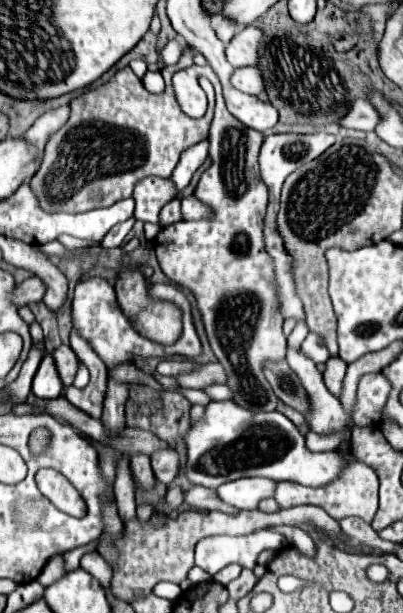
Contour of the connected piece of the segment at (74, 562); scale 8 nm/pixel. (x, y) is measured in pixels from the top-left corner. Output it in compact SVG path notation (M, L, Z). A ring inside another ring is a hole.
M100 535L99 538L97 538L96 540L90 542L89 544L87 544L85 546L81 546L81 547L73 549L69 552L66 552L63 555L64 560L65 560L66 570L72 571L72 570L76 569L77 567L79 567L80 559L82 558L82 556L88 552L96 550L101 538L102 538L102 535Z

